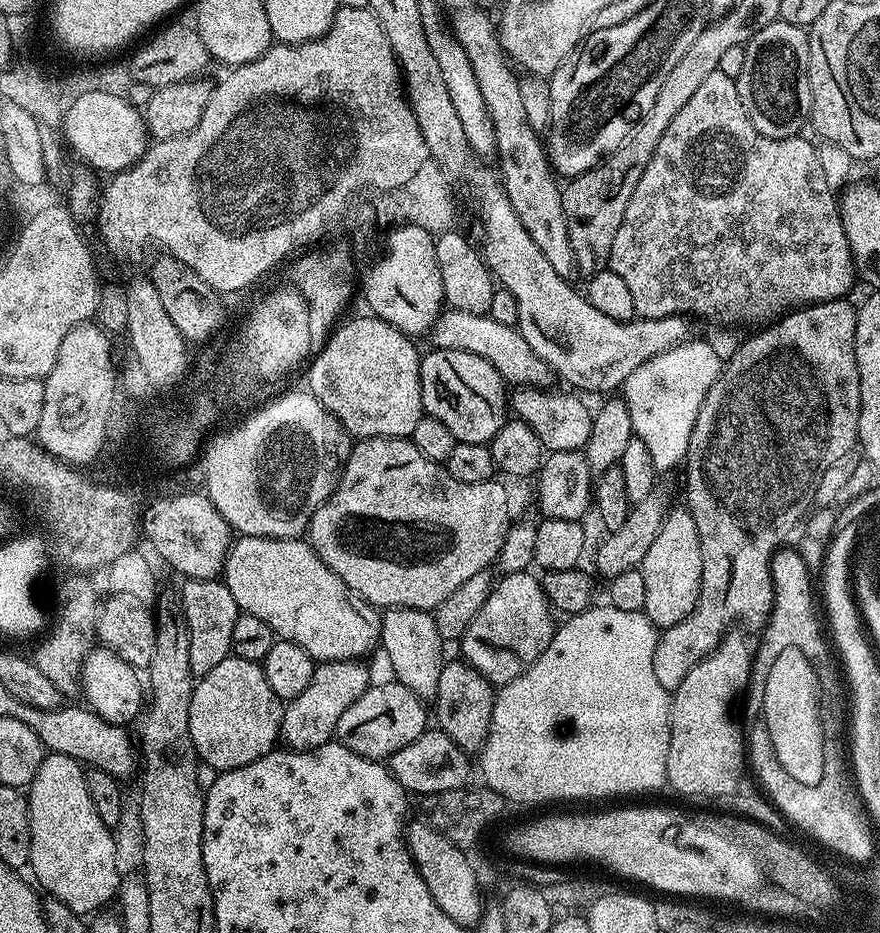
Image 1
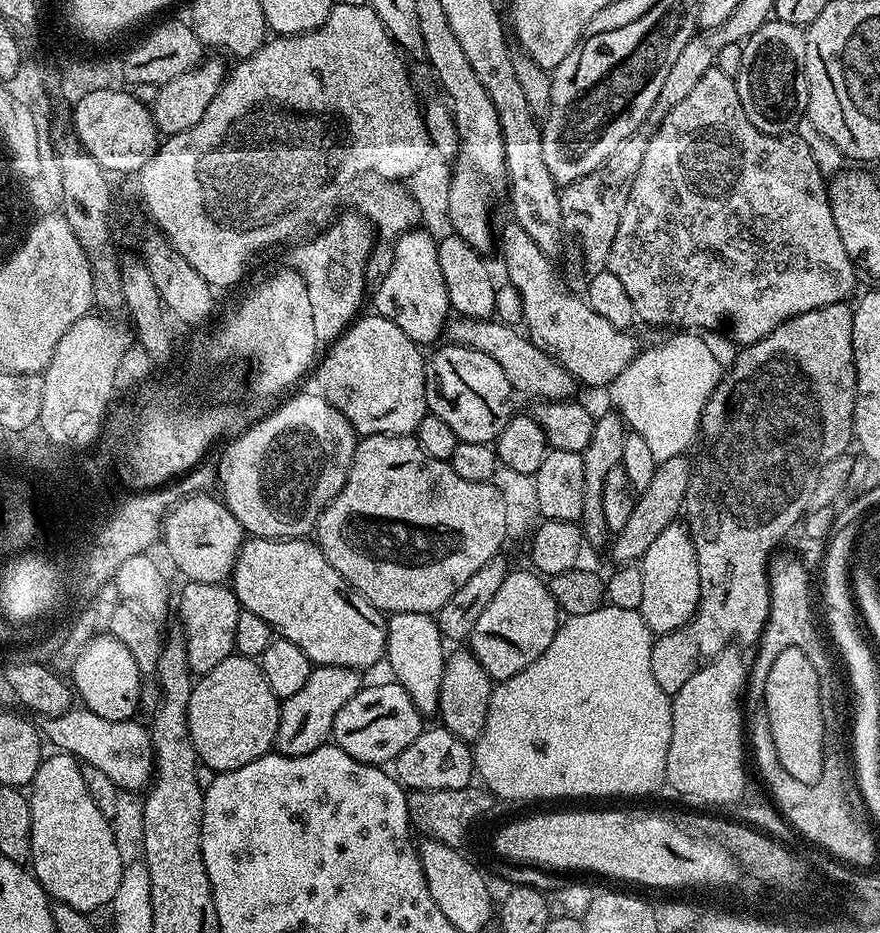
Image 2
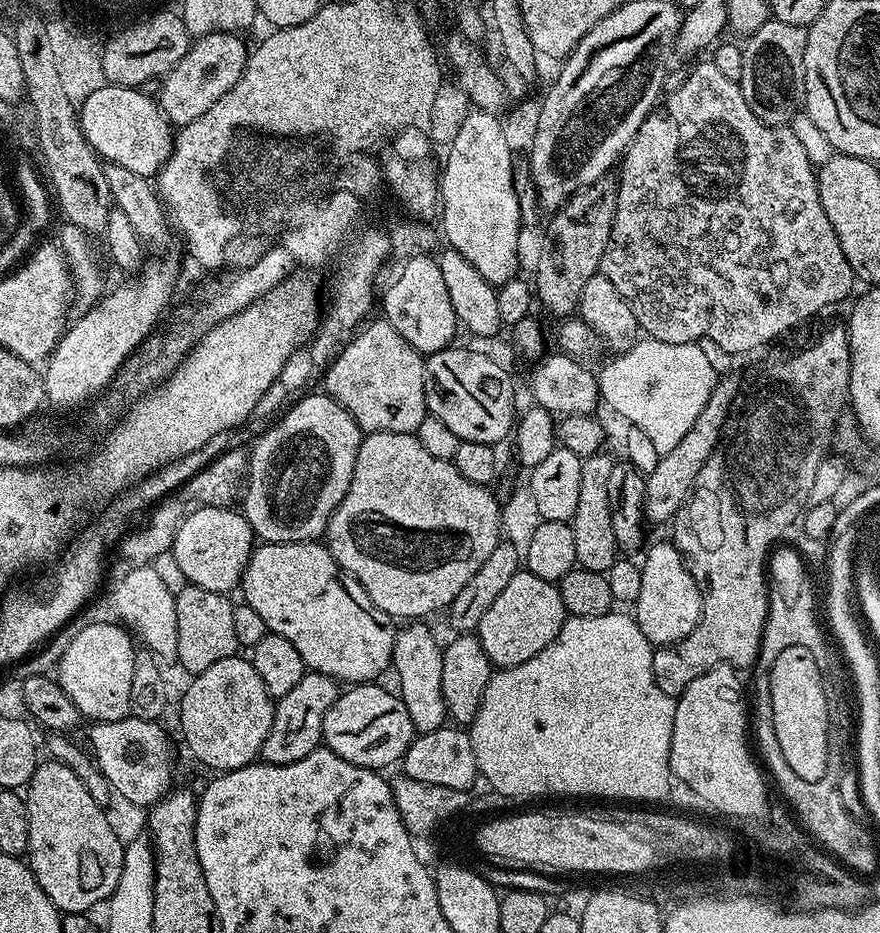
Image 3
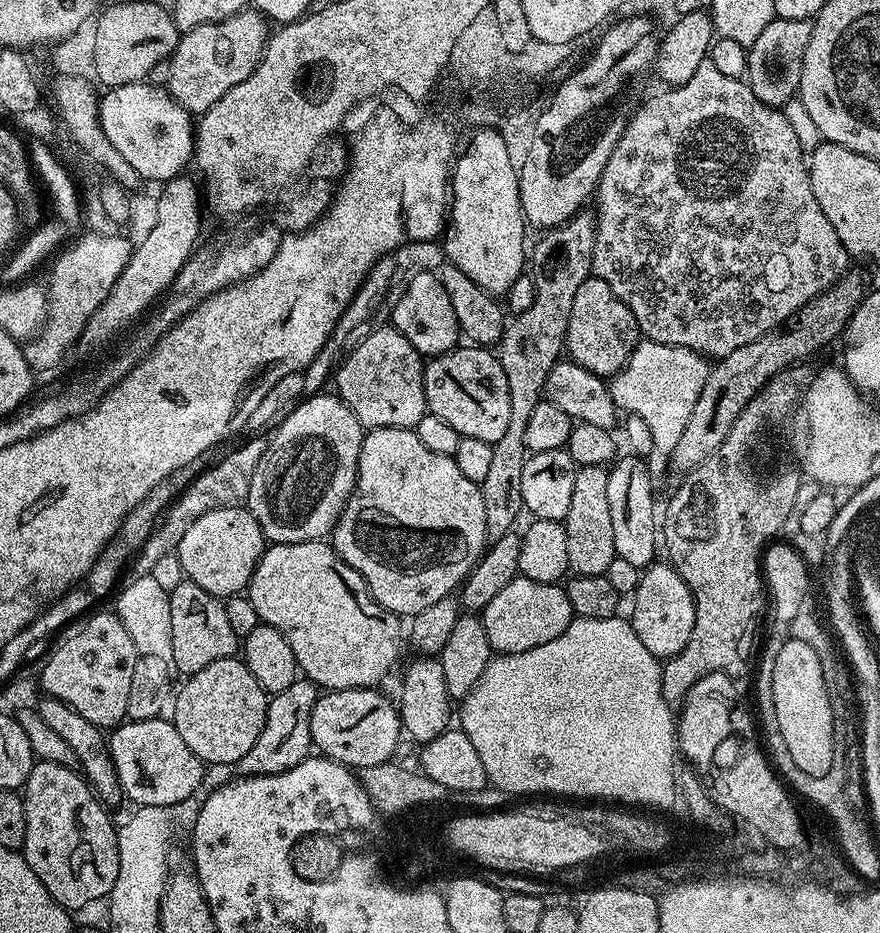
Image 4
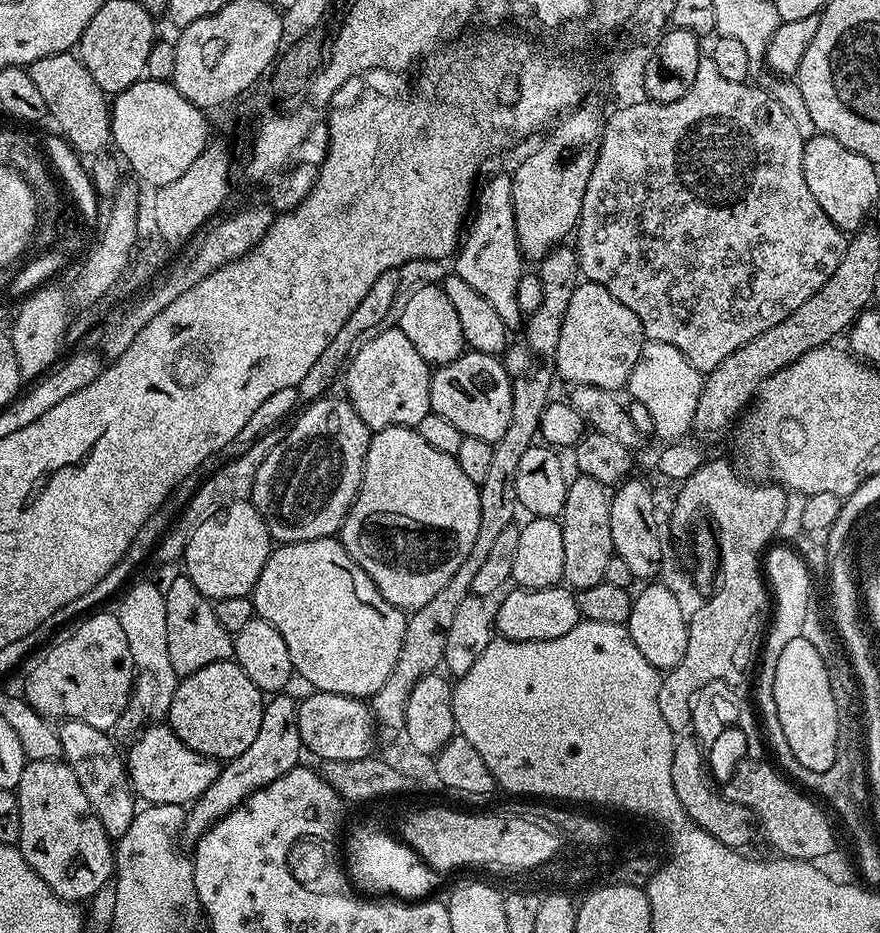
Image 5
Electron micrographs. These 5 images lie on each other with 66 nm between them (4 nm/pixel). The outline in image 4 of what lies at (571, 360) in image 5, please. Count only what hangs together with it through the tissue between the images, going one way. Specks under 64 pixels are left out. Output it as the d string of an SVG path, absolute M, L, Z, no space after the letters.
M589 278L578 286L578 295L574 297L574 306L570 309L570 326L564 339L572 363L582 365L595 376L611 378L624 369L641 339L642 333L634 314L620 301L618 294L606 286L606 282Z

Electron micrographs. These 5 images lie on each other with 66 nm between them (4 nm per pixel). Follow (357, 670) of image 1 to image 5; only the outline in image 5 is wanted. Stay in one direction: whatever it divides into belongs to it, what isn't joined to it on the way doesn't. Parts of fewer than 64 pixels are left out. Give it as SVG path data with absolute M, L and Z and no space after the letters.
M276 694L265 703L262 714L262 730L258 730L258 738L254 738L247 750L242 750L234 759L227 761L221 767L218 778L199 798L192 801L187 809L188 817L182 824L182 836L189 842L195 842L221 820L232 808L237 808L246 797L254 794L262 786L270 786L278 778L282 778L290 770L301 763L302 745L298 726L296 725L297 701L291 700L288 694Z

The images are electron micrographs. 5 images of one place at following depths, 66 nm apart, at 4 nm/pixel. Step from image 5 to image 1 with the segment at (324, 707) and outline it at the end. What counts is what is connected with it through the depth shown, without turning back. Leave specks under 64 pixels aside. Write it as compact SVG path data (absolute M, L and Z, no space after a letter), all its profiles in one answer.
M399 682L391 683L373 683L362 694L362 698L358 698L358 702L354 702L354 706L350 706L350 710L346 710L346 714L342 714L342 718L338 718L335 739L339 743L345 744L350 750L354 750L354 754L365 756L367 760L387 761L398 750L402 750L402 746L410 746L410 742L414 742L414 738L423 734L430 724L429 709L428 712L424 709L425 701Z

